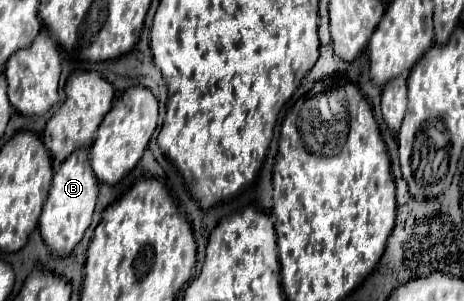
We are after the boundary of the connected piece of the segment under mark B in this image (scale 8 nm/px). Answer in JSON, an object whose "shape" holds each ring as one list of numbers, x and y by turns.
{"shape":[[77,148,67,160,63,160,57,166,57,170,53,174,53,184,51,184,49,196,45,200,45,206,43,206,43,212,39,218,41,236,53,254,65,256,81,242,85,230,91,224,95,202,97,202,97,178,91,170,89,150]]}

